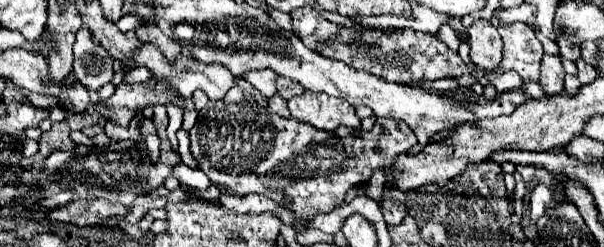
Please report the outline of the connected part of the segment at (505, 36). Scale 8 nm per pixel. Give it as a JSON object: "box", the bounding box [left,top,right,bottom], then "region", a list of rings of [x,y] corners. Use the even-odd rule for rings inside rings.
{"box":[484,23,544,81],"region":[[[526,23],[500,25],[500,35],[504,41],[502,61],[496,71],[484,71],[484,77],[514,69],[522,79],[538,81],[540,61],[544,51],[542,51],[542,43],[534,35],[534,29]]]}

